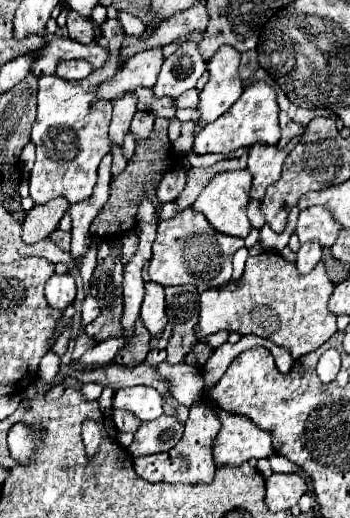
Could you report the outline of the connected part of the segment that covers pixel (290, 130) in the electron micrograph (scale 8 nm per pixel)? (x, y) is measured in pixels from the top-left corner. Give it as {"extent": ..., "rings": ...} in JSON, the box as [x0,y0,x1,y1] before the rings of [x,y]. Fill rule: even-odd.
{"extent":[277,114,305,146],"rings":[[[281,114],[281,116],[279,116],[279,122],[281,122],[281,130],[283,130],[283,134],[281,134],[281,140],[279,140],[277,146],[287,146],[295,136],[299,136],[299,134],[305,130],[301,124],[289,120],[287,114]]]}

